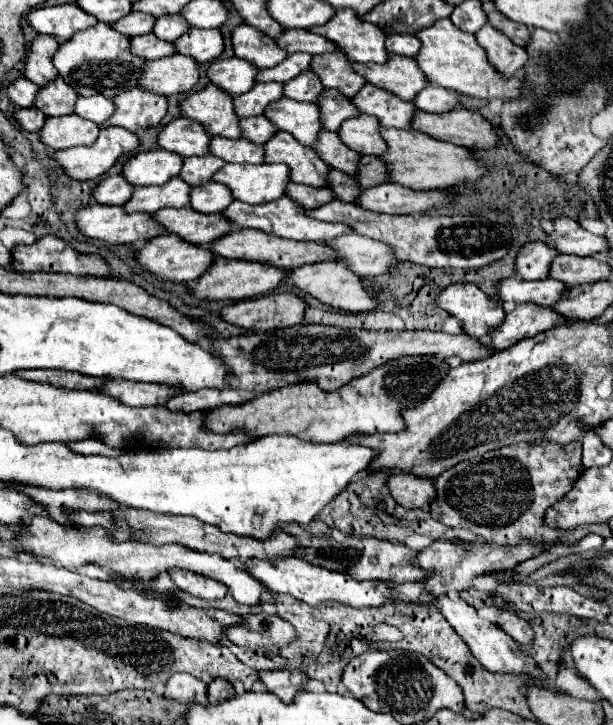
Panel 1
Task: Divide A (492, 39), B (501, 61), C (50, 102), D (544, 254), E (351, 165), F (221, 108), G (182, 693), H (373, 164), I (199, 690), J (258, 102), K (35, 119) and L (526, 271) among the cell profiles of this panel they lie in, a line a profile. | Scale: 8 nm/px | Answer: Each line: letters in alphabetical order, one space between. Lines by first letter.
A B
C
D L
E
F
G I
H
J
K

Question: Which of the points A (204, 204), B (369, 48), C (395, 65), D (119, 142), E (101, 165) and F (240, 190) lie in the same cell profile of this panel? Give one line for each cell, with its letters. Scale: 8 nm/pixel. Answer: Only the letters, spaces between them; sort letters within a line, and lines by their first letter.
A
B
C
D E
F

